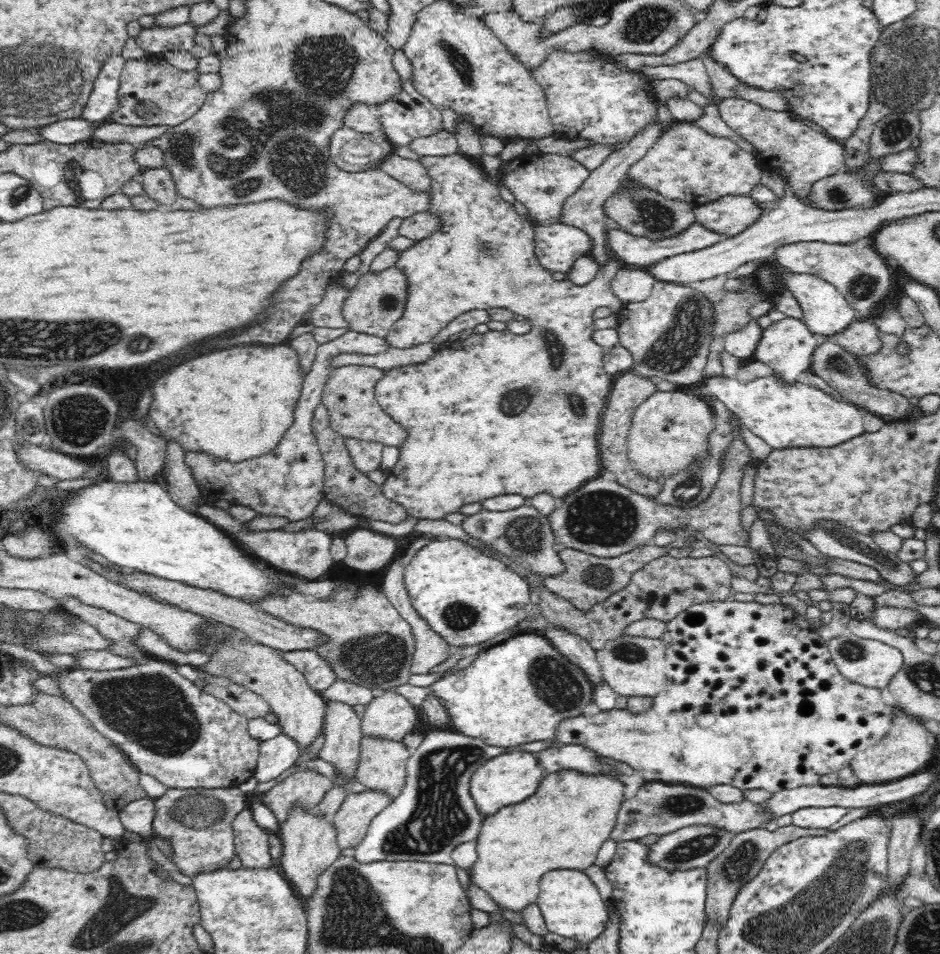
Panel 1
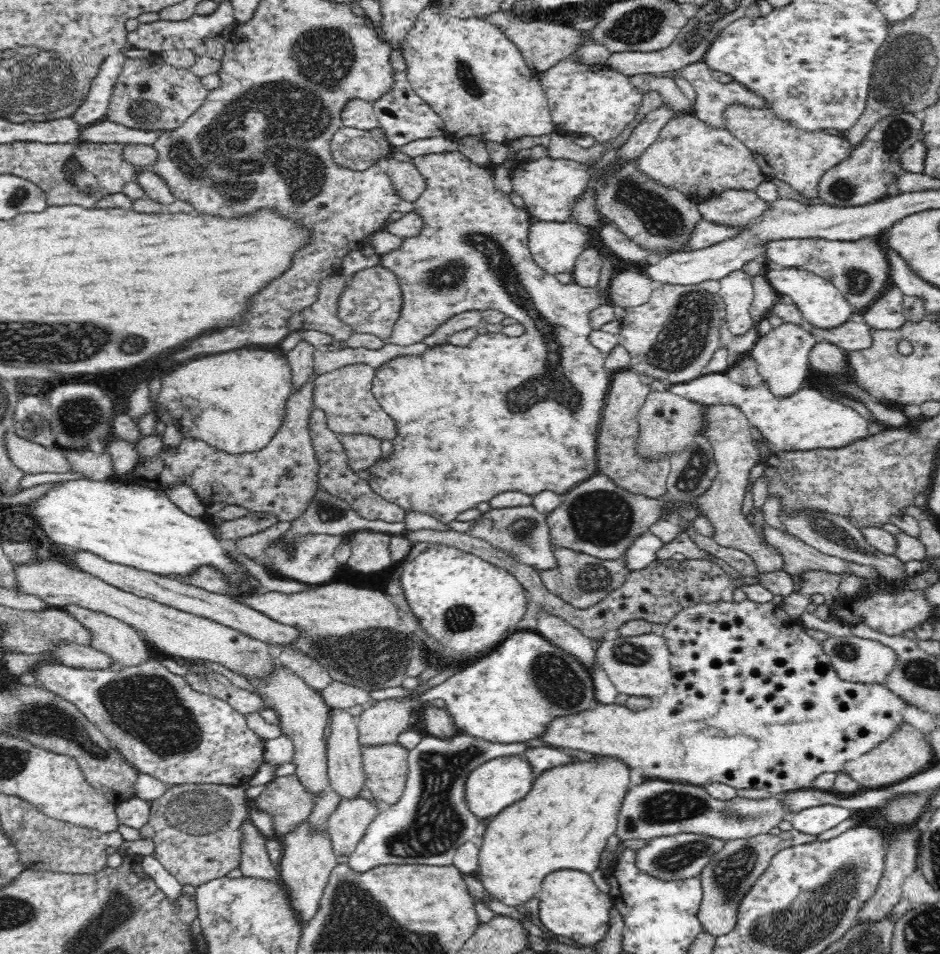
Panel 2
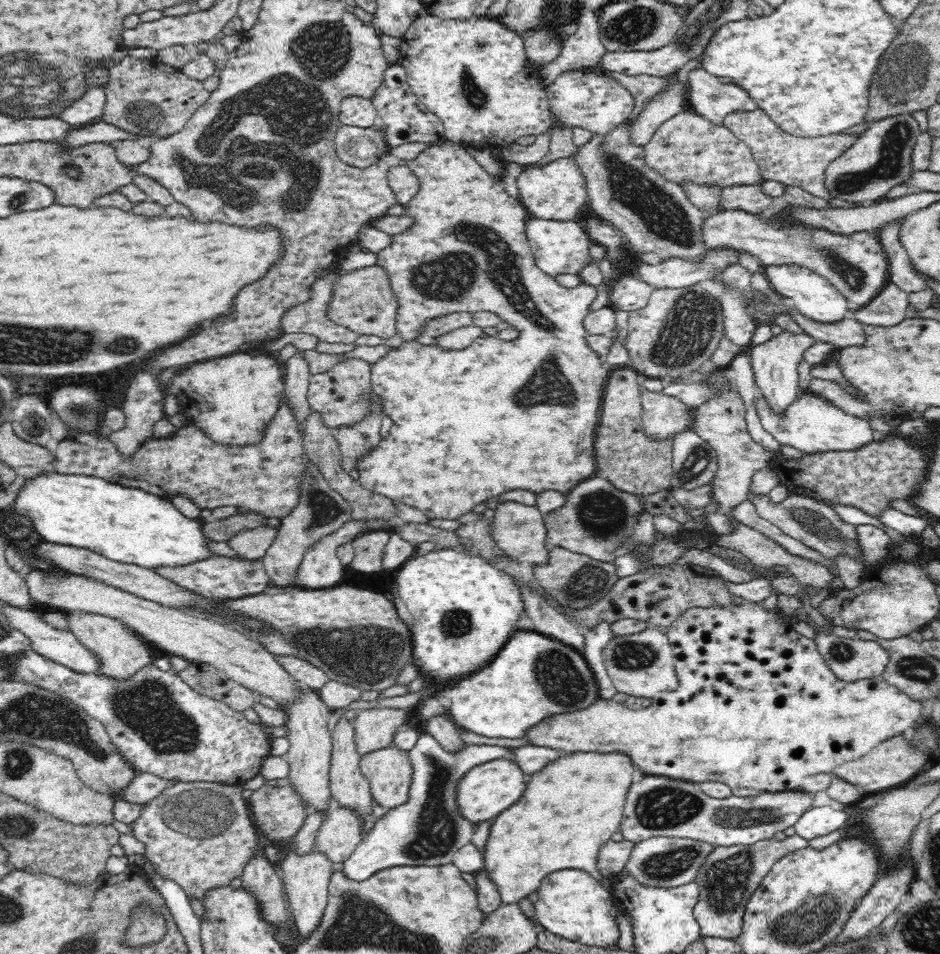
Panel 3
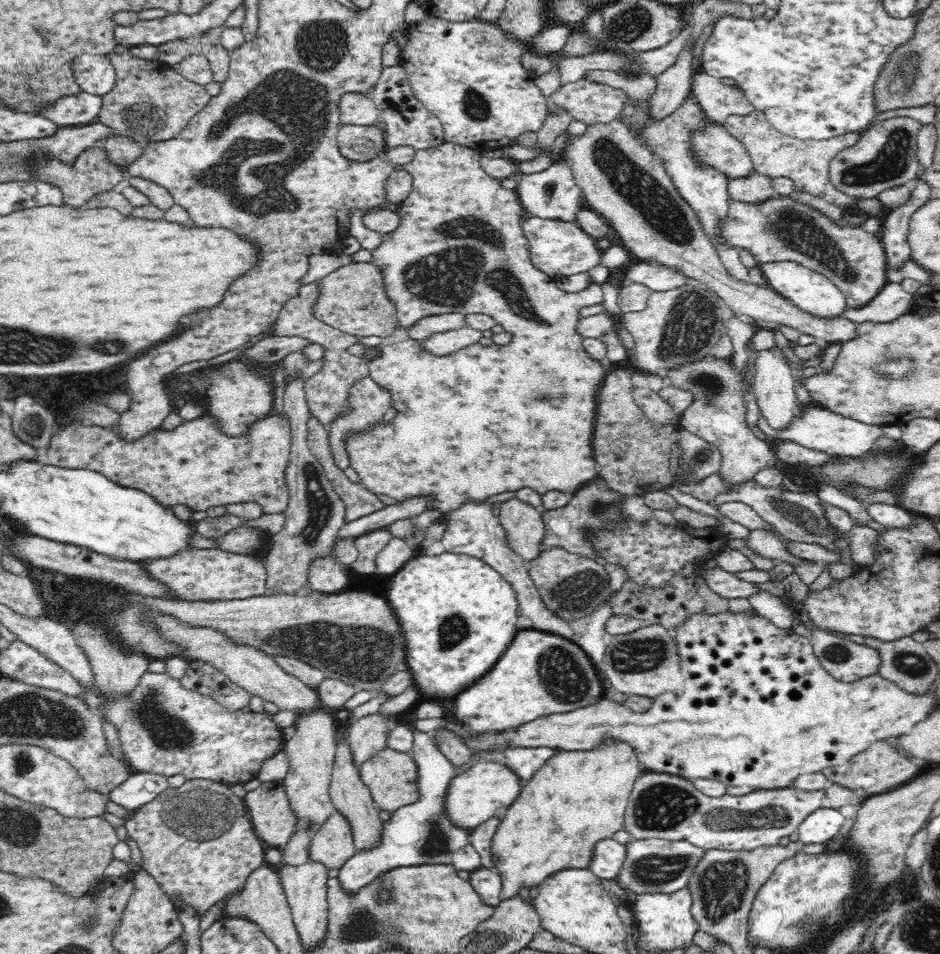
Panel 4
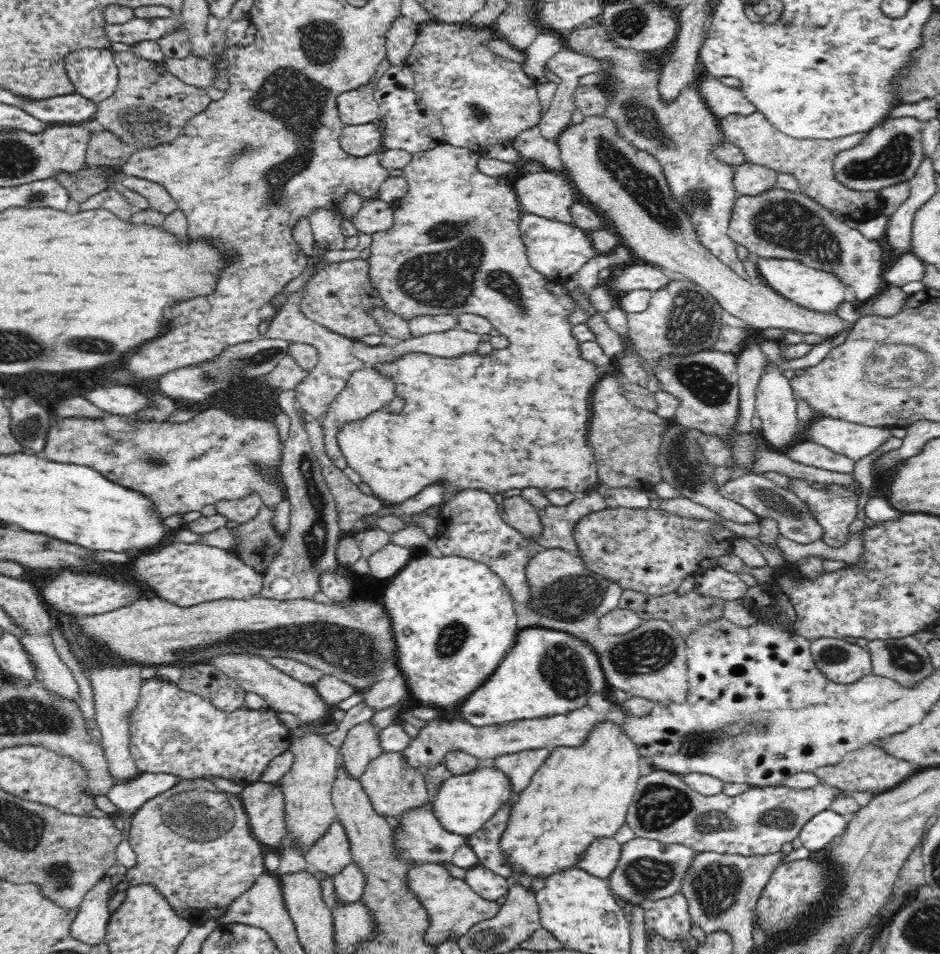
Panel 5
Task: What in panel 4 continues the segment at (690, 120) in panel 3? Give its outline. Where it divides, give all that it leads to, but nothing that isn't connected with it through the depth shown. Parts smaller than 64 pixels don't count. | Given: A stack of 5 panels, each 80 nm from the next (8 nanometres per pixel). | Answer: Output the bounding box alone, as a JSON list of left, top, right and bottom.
[691,122,755,179]

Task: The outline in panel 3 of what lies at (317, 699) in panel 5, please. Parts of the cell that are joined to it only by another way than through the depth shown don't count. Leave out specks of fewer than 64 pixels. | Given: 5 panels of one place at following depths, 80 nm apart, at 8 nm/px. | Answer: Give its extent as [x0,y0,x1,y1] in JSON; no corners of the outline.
[23,568,308,708]

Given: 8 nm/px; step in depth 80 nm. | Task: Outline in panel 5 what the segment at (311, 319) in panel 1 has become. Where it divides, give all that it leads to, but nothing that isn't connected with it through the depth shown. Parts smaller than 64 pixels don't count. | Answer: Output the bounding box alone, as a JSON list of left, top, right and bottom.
[262,291,365,420]

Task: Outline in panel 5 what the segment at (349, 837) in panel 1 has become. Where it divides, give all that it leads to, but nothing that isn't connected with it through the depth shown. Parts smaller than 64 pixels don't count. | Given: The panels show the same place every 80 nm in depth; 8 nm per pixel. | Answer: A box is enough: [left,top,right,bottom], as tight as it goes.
[305,822,352,878]

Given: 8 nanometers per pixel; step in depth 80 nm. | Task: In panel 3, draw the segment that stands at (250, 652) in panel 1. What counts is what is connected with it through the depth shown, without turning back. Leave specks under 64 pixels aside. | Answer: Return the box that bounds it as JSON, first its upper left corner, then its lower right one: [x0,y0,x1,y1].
[283,688,335,814]

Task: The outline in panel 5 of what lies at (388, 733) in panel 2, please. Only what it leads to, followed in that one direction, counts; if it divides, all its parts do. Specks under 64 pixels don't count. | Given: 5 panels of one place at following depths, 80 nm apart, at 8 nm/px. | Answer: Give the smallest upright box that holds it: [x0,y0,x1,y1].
[338,721,383,782]

